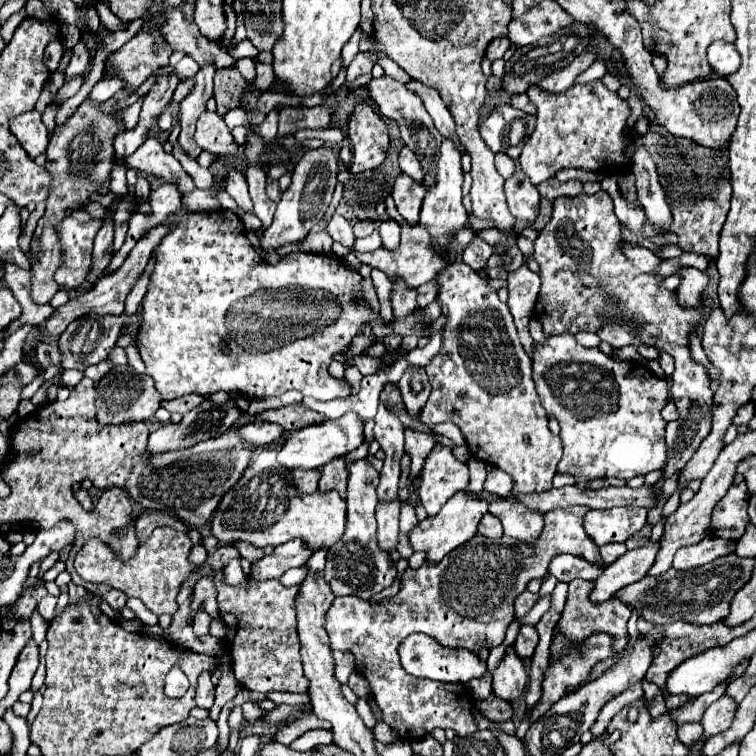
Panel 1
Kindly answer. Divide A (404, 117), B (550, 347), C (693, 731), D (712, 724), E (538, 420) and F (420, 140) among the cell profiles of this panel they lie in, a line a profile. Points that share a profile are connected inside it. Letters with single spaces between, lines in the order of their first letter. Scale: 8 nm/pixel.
A F
B
C
D
E

